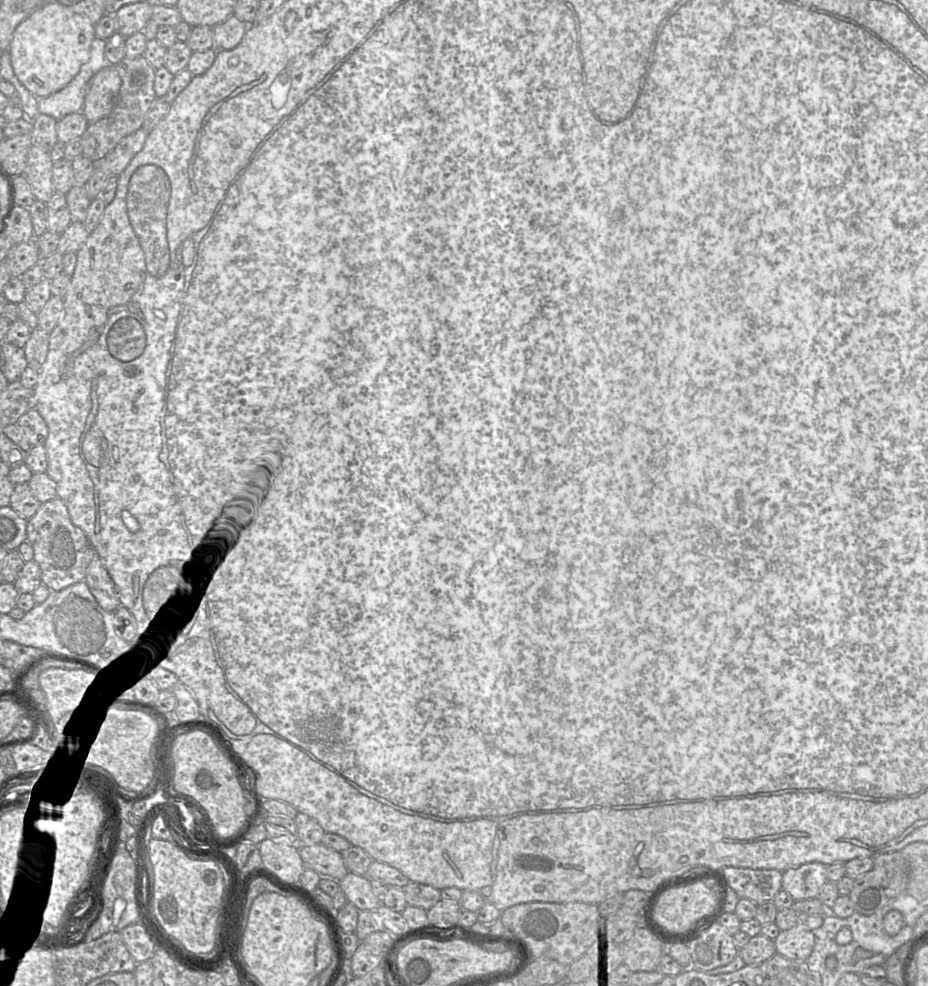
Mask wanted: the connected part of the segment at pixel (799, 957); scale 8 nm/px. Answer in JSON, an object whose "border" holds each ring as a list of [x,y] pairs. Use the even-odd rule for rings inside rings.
{"border":[[[802,924],[781,931],[774,940],[776,954],[793,961],[806,962],[811,955],[815,936],[812,930]]]}

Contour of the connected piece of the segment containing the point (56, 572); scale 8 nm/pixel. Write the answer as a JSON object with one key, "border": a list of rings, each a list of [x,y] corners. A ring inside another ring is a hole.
{"border":[[[58,497],[42,503],[28,520],[27,541],[33,547],[34,561],[41,569],[42,582],[52,591],[84,581],[90,563],[97,557],[89,539],[72,523],[66,505]]]}

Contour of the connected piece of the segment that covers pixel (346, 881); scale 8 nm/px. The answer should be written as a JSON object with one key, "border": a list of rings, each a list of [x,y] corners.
{"border":[[[351,872],[339,881],[340,891],[347,901],[352,903],[359,911],[375,911],[381,905],[370,885],[366,875],[357,875]]]}

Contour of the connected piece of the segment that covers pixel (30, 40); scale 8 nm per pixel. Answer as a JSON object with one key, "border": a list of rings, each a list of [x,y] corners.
{"border":[[[58,1],[47,2],[15,29],[8,47],[15,75],[35,97],[44,98],[64,87],[89,60],[94,25]]]}

